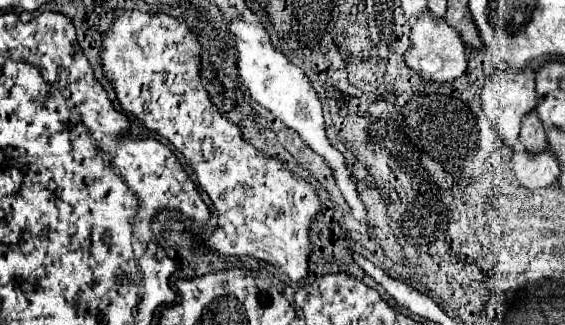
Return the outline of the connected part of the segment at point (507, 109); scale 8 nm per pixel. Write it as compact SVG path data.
M497 70L485 84L481 92L481 104L485 116L493 122L493 126L499 130L507 146L515 146L519 140L521 132L521 120L527 112L533 112L537 104L535 96L535 72L523 70L523 72L513 72L513 70Z

